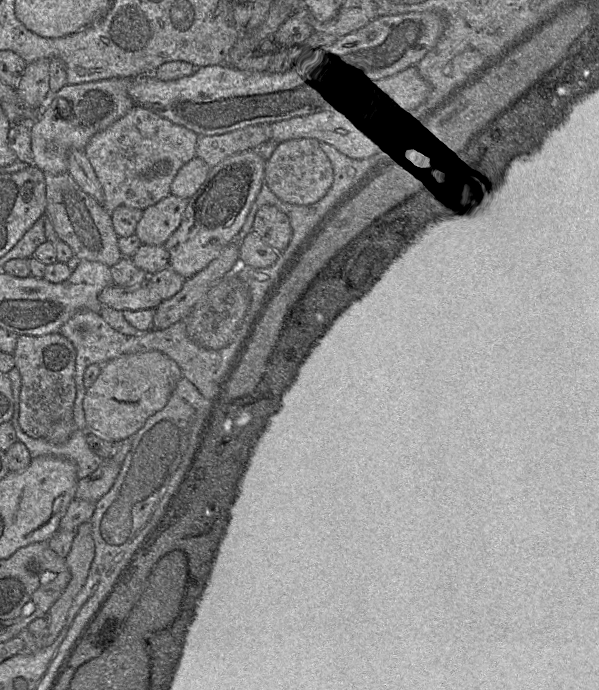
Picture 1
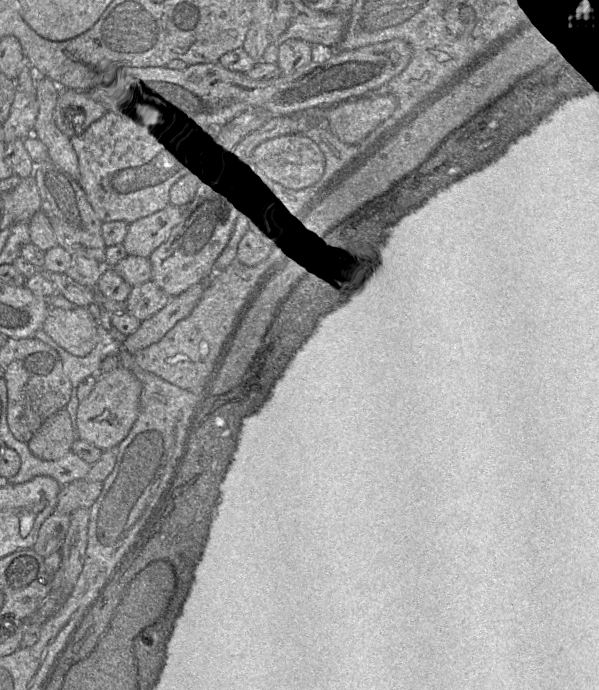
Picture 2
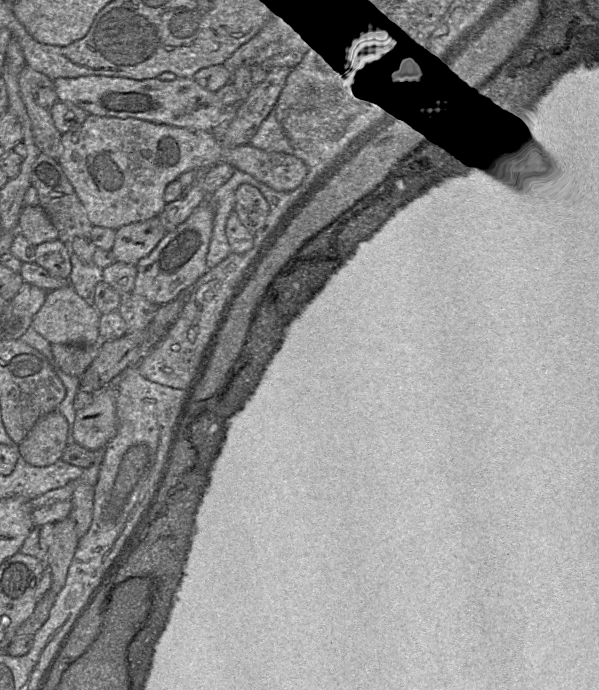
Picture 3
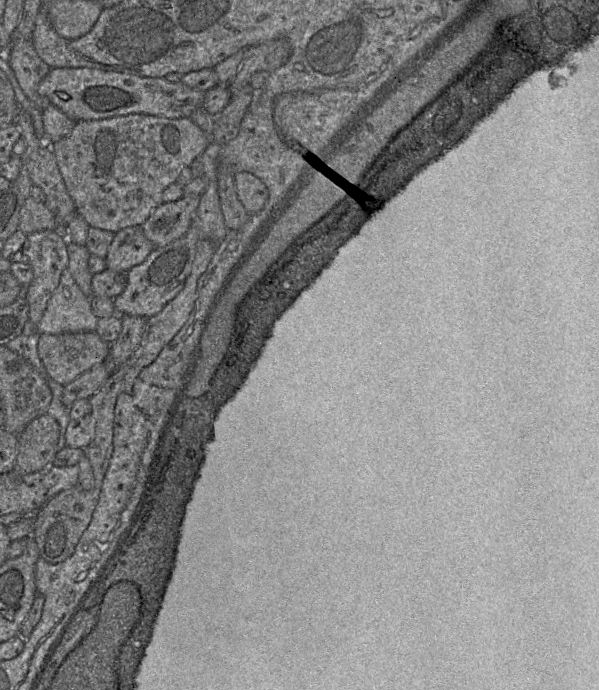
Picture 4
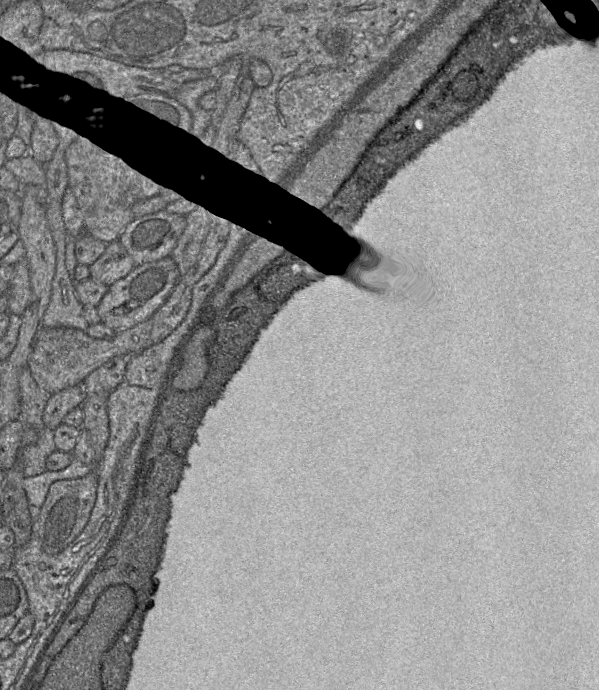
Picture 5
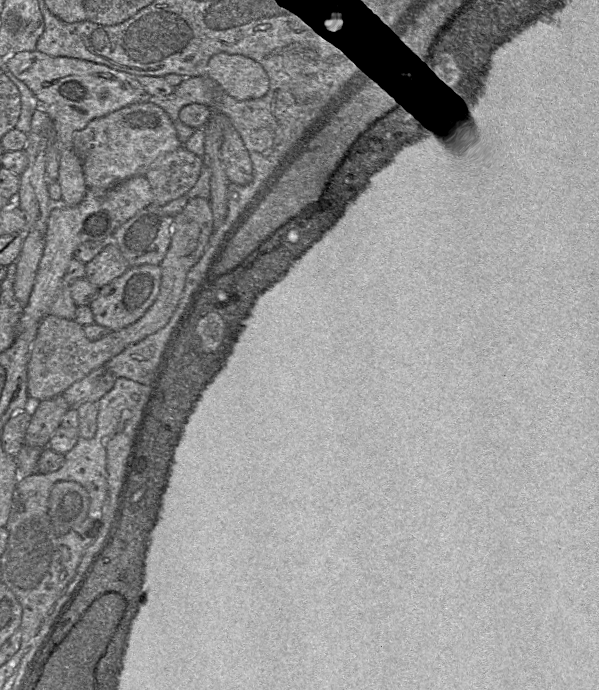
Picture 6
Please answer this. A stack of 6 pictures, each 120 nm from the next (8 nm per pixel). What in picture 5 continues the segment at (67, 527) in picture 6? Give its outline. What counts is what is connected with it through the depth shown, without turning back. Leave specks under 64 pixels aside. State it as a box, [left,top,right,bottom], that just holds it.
[38,471,98,553]

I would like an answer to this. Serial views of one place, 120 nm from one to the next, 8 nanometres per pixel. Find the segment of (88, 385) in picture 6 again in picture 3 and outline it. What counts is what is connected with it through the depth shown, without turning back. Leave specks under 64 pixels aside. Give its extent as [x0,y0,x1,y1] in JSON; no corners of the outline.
[118,296,158,333]

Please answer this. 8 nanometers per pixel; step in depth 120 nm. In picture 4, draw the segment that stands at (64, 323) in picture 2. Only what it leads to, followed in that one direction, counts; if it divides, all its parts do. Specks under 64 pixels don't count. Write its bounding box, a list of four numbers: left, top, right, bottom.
[37,268,98,334]

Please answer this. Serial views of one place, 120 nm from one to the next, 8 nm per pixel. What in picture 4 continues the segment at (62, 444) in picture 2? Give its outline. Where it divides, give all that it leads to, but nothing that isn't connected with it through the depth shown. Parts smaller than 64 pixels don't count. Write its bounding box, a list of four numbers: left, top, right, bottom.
[14,412,60,475]

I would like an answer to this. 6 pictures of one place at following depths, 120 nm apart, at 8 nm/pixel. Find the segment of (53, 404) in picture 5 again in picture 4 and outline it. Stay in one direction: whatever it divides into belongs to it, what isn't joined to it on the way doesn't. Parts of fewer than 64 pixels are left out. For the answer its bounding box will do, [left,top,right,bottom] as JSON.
[61,362,112,407]

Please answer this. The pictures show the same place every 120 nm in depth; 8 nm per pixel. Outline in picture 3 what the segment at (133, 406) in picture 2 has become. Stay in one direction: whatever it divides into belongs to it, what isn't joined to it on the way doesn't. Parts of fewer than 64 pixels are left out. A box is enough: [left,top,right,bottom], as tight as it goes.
[74,386,117,451]

